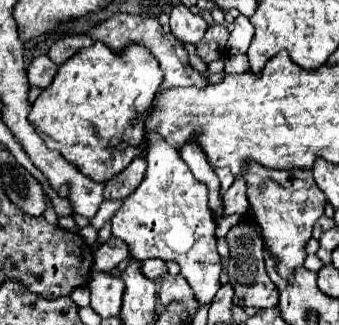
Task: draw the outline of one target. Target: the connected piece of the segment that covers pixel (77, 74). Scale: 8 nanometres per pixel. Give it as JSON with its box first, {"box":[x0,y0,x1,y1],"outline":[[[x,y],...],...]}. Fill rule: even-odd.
{"box":[28,40,162,182],"outline":[[[96,40],[58,66],[52,84],[36,98],[28,120],[48,148],[58,150],[92,180],[106,182],[138,156],[144,126],[130,124],[130,120],[150,110],[160,84],[162,70],[150,50],[140,44],[128,44],[118,54]],[[120,140],[130,144],[124,152],[114,150]]]}

